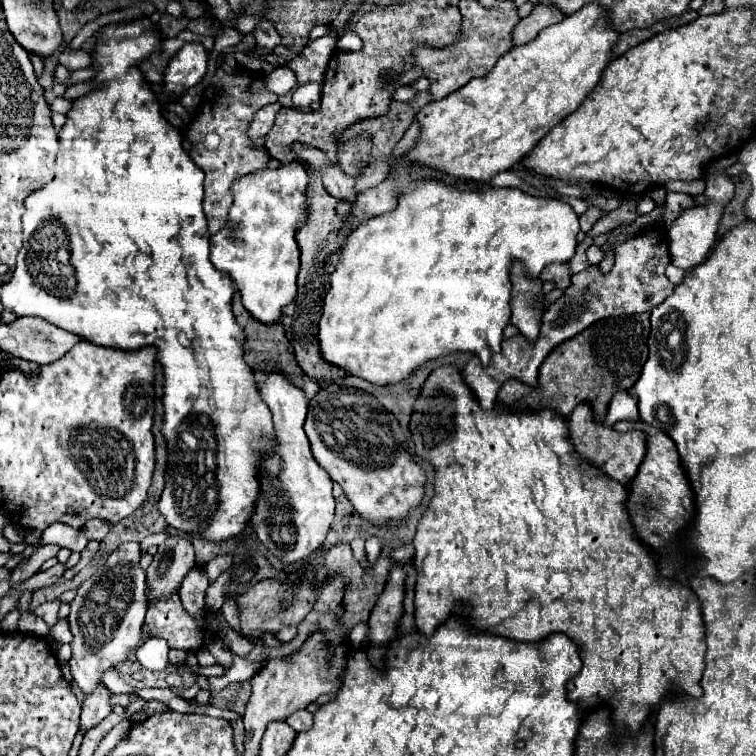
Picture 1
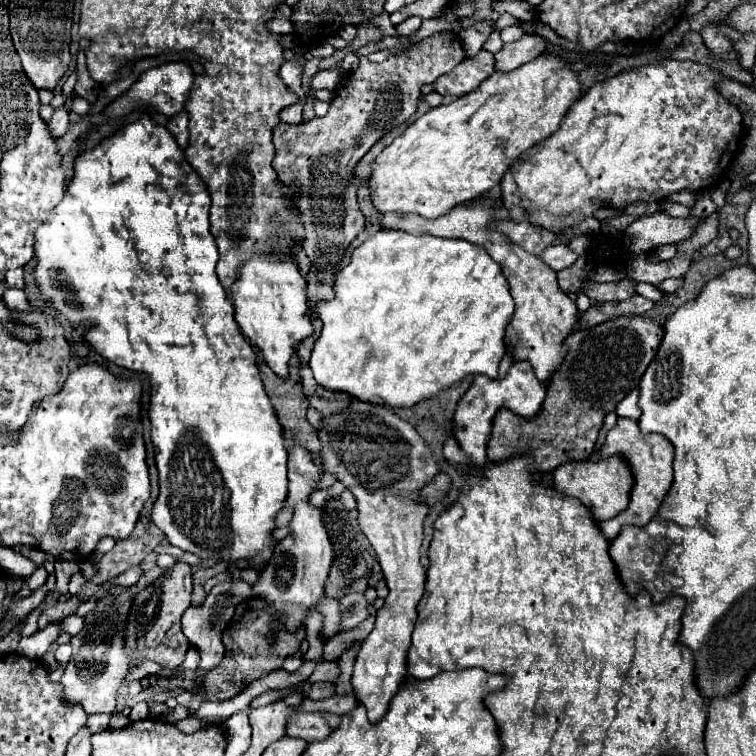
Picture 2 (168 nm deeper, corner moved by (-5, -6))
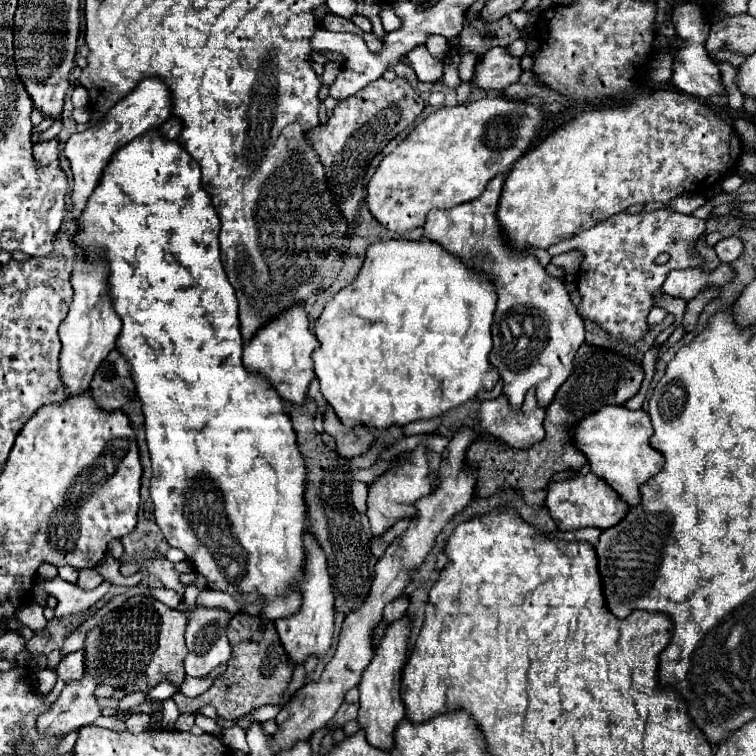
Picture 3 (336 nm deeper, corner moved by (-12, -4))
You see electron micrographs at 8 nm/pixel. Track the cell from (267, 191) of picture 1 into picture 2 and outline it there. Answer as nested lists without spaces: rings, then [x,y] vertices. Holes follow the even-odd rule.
[[[273,254],[255,256],[245,266],[233,284],[233,304],[235,320],[243,332],[255,344],[263,356],[263,362],[279,376],[289,376],[289,360],[297,352],[297,346],[303,338],[313,334],[311,318],[307,316],[307,282],[299,274],[297,262],[281,260]]]

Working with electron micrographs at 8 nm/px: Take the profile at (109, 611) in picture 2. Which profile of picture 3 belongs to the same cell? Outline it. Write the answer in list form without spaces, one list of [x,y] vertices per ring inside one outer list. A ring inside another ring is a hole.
[[[88,672],[80,680],[72,680],[64,686],[58,700],[50,706],[50,712],[40,716],[38,728],[46,736],[54,736],[60,732],[72,732],[80,726],[92,724],[102,716],[102,708],[98,706],[96,688],[98,680],[90,678]]]

